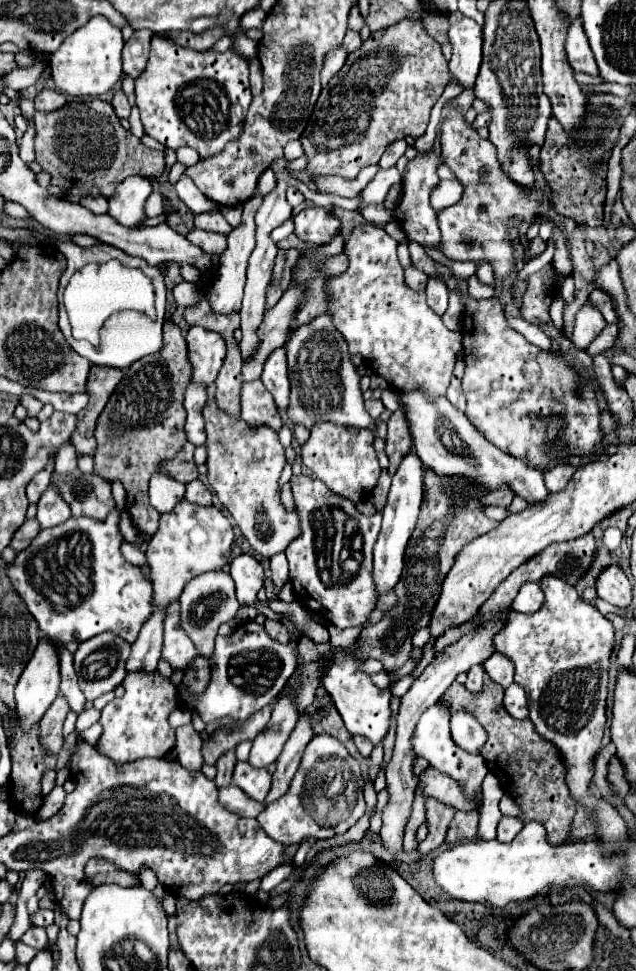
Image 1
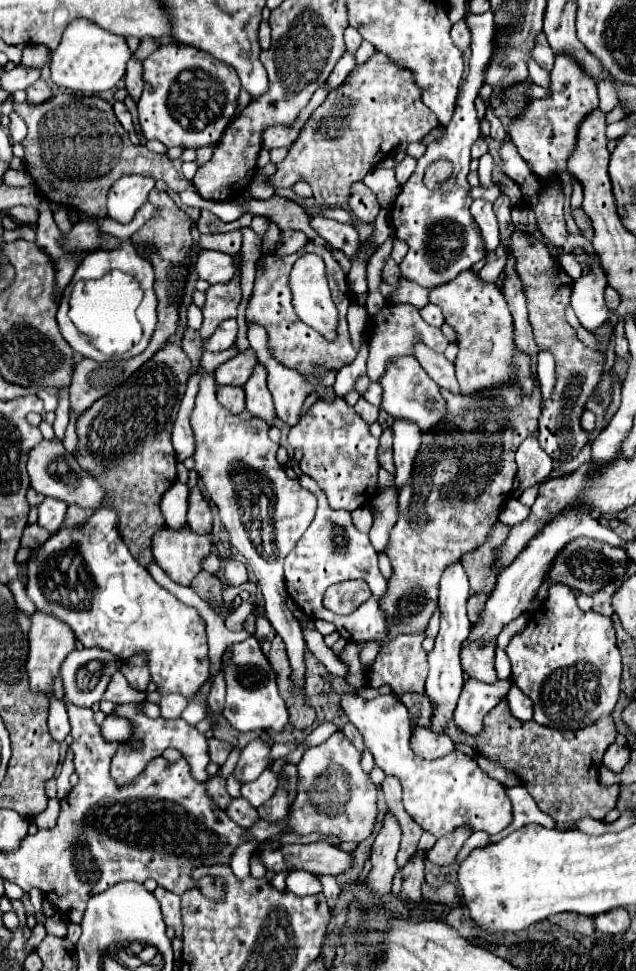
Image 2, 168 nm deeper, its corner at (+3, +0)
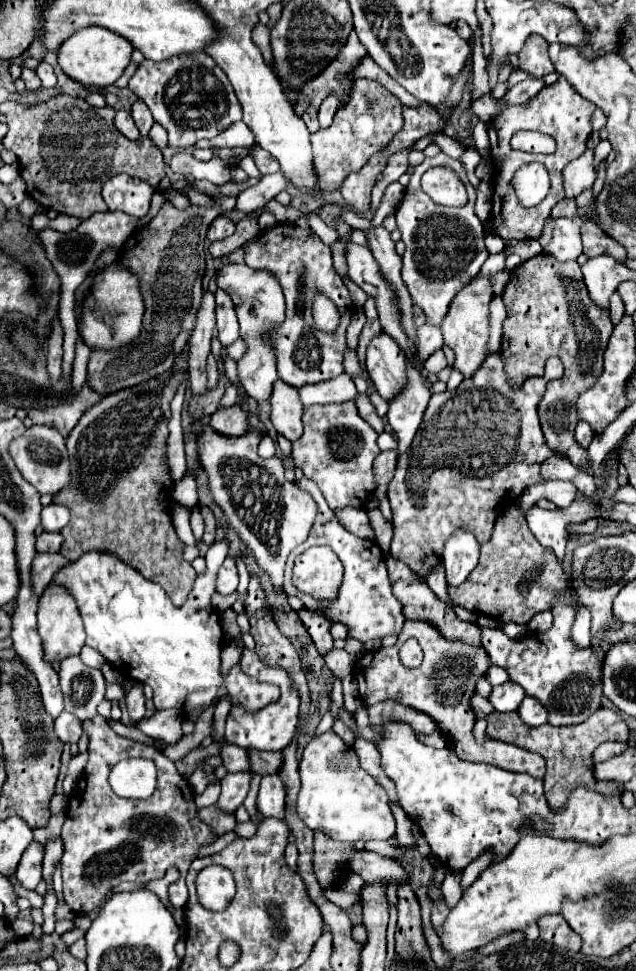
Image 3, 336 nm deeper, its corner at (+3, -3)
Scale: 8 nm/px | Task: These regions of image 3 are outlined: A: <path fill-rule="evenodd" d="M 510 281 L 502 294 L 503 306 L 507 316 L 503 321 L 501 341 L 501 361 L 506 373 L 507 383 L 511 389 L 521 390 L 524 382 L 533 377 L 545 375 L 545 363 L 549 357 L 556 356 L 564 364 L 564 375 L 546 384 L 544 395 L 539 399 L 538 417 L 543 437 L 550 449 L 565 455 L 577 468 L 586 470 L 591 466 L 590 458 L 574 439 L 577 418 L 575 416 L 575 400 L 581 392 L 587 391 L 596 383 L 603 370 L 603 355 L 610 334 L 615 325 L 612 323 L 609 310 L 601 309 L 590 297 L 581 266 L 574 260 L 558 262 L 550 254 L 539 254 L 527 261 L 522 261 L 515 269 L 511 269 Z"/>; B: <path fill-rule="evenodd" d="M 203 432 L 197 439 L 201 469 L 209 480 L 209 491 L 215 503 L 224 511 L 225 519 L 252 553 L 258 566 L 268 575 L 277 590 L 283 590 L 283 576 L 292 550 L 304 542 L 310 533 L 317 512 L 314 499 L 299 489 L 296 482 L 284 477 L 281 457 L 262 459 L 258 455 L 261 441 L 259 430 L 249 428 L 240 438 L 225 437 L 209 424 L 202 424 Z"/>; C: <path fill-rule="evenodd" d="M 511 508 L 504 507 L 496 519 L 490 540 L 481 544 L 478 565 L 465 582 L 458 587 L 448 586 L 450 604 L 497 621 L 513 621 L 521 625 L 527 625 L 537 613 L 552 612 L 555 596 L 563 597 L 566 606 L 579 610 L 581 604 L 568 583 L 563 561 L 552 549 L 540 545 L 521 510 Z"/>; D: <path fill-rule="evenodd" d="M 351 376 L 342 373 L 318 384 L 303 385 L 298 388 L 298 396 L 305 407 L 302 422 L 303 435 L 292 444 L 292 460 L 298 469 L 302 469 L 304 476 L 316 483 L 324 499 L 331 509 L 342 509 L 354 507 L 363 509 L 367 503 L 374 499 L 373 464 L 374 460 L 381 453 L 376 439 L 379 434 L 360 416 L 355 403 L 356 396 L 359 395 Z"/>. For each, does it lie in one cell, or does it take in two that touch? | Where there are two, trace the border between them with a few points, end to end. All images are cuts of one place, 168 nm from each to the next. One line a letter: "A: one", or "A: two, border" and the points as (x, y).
A: one
B: one
C: one
D: two, border (354, 400), (351, 399), (337, 403), (317, 403), (305, 408)

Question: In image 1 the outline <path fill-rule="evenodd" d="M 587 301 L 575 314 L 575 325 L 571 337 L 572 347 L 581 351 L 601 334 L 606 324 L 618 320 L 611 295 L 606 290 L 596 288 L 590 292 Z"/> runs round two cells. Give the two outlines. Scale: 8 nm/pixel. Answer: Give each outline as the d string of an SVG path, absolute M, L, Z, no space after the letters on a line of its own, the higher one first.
M596 288L590 292L588 300L590 303L597 307L599 312L603 315L606 324L615 323L618 320L616 315L616 308L614 307L613 301L611 301L611 295L606 290Z
M588 299L575 314L574 322L575 328L573 328L571 343L572 347L578 351L587 349L606 325L601 312Z

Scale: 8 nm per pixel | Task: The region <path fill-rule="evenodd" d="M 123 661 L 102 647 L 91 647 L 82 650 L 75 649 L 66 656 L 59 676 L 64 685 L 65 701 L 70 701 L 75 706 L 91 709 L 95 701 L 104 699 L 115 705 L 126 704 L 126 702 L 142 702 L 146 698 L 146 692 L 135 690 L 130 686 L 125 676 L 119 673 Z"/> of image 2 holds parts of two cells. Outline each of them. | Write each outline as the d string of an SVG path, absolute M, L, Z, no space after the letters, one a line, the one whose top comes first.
M84 647L82 650L75 649L70 652L62 664L59 676L64 685L64 700L72 702L75 706L91 709L95 701L101 701L110 681L119 673L122 663L116 654L102 647Z
M117 673L112 678L110 685L102 696L102 699L113 702L115 705L126 704L126 702L142 702L144 698L146 698L146 692L132 688L122 673Z

